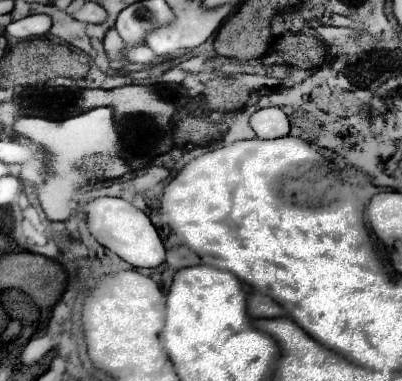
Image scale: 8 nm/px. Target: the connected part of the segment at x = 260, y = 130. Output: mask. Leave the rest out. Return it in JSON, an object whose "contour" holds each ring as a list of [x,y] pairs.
{"contour":[[[261,108],[249,116],[257,138],[283,138],[289,134],[289,118],[281,108]]]}

